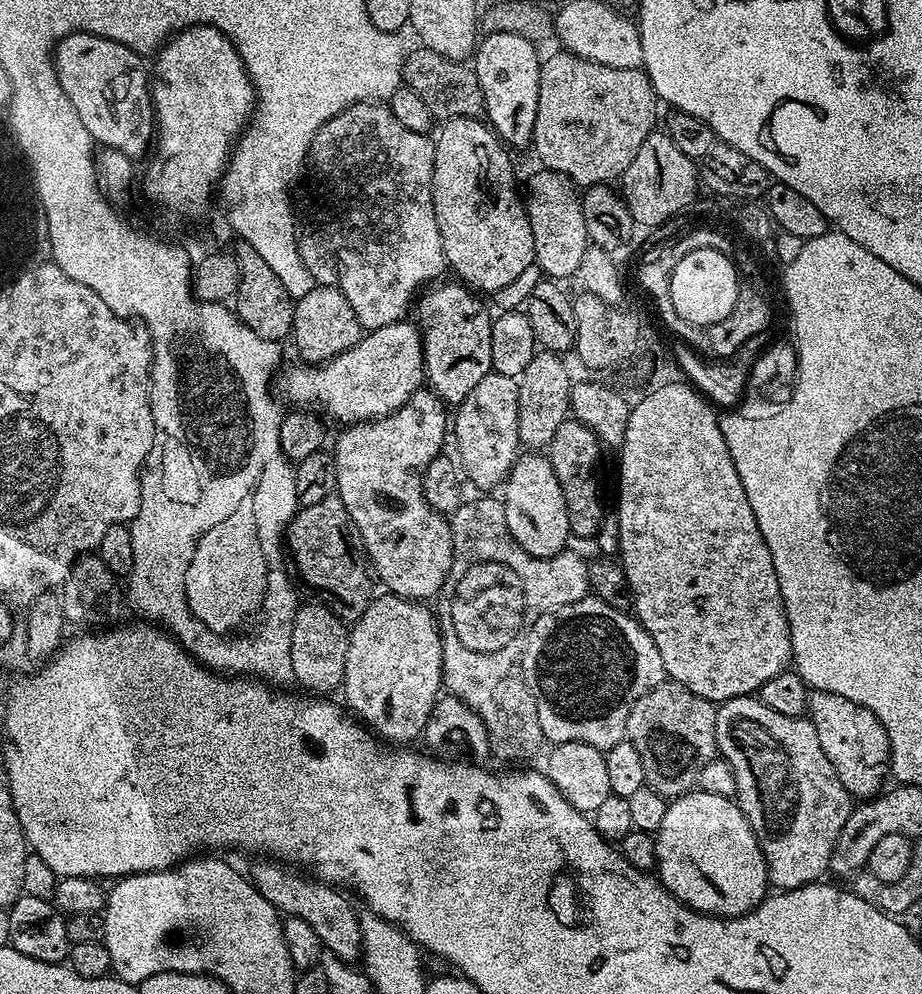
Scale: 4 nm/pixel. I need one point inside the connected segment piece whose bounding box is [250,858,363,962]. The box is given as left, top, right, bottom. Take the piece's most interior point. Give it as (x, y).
(330, 914)

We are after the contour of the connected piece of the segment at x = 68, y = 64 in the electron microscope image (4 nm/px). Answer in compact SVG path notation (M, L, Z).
M89 32L62 38L54 53L58 82L93 141L131 158L143 157L154 140L150 72L140 60L126 46Z

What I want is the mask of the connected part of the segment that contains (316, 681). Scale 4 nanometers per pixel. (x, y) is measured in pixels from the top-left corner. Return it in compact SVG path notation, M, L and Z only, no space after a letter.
M301 603L297 607L290 634L290 662L295 683L304 687L301 689L312 694L332 694L328 692L343 685L349 631L349 625L322 603Z

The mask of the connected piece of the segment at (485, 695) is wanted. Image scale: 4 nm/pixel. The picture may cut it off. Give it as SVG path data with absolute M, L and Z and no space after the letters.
M480 494L478 498L465 499L457 509L451 514L449 524L451 526L452 560L450 570L447 572L446 582L440 588L440 593L436 597L434 612L437 617L437 624L440 627L440 637L442 638L442 666L444 667L443 687L451 695L458 697L466 706L470 706L482 718L482 722L488 731L488 742L493 753L497 752L504 760L524 760L527 756L532 756L539 750L540 744L545 743L542 734L542 726L538 726L538 706L532 696L528 684L525 682L524 672L521 670L522 646L520 641L523 639L527 626L536 621L542 613L551 612L553 608L560 608L569 605L570 602L580 601L584 596L589 595L589 572L587 559L583 559L578 553L566 548L557 555L547 556L546 559L532 556L528 551L518 546L518 542L510 534L506 523L506 512L503 501L499 498L492 498L490 494Z

